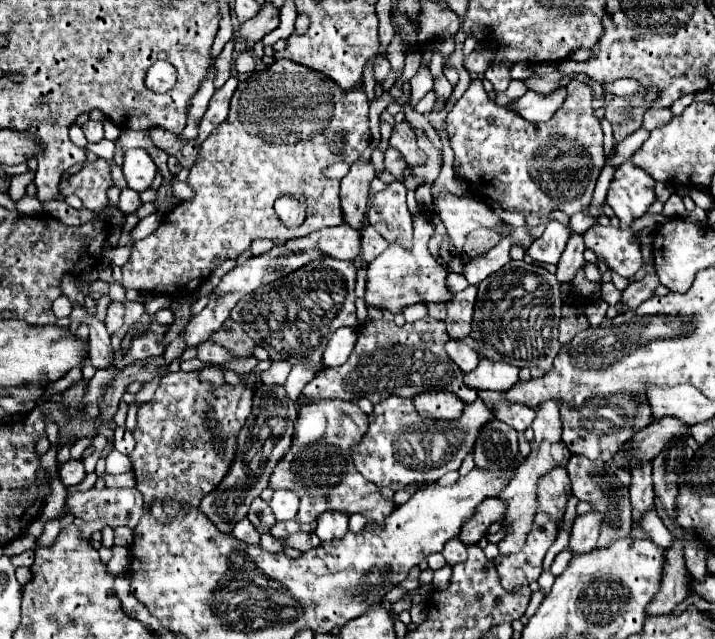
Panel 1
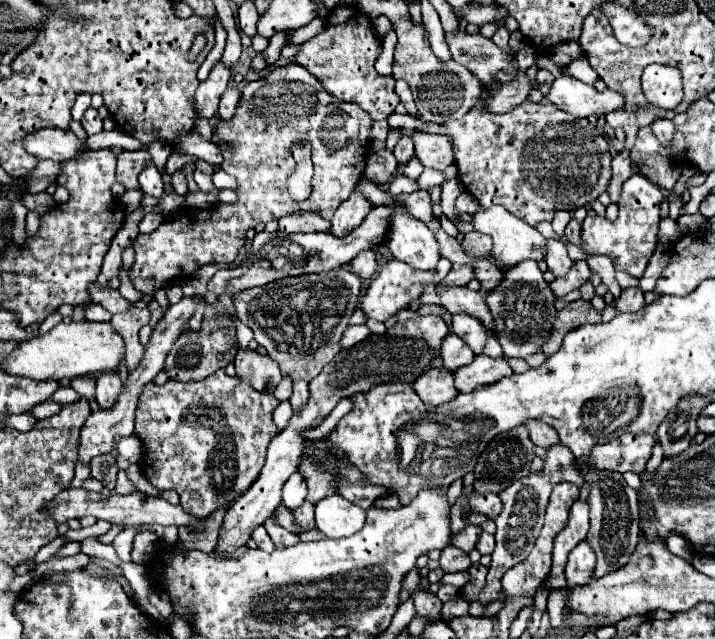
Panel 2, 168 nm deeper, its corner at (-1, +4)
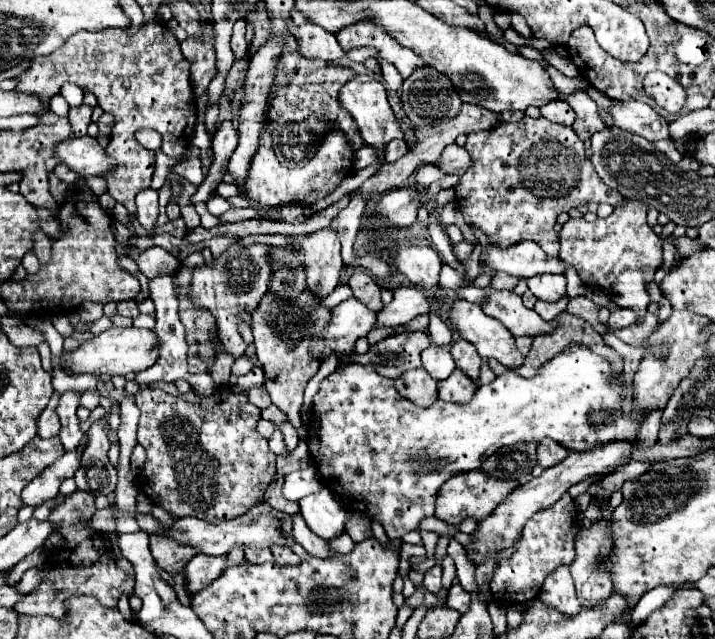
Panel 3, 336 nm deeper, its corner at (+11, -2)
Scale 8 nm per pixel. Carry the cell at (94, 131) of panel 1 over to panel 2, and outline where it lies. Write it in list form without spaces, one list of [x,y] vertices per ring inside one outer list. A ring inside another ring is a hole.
[[[90,107],[84,117],[82,117],[82,127],[88,135],[96,135],[102,131],[102,117],[98,115],[98,111],[94,107]]]

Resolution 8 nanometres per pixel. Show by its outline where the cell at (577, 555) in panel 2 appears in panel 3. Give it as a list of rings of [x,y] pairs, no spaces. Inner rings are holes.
[[[560,565],[546,577],[540,591],[540,599],[544,599],[550,607],[556,607],[558,611],[576,615],[576,611],[580,609],[580,603],[576,597],[574,579],[568,565]]]

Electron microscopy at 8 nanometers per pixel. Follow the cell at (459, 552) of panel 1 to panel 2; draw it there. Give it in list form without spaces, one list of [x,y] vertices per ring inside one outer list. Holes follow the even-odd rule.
[[[448,545],[442,549],[442,557],[440,557],[440,569],[444,573],[458,573],[458,571],[468,571],[470,569],[470,559],[464,551],[456,549],[454,545]]]

